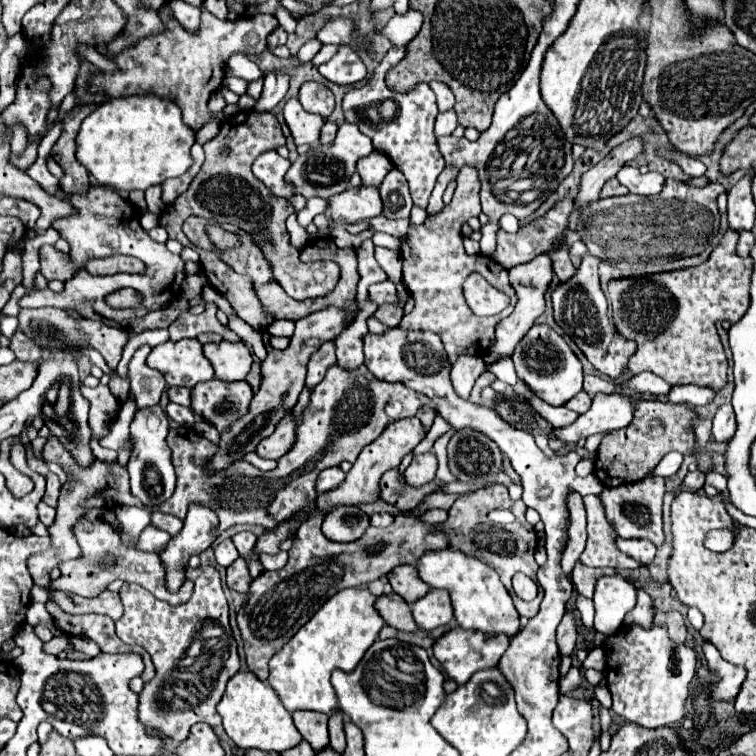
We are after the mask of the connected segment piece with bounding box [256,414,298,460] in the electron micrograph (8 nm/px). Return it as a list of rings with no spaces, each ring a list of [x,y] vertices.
[[[288,414],[284,420],[280,420],[276,430],[266,440],[262,440],[262,444],[258,444],[256,454],[260,458],[274,458],[274,460],[284,456],[294,444],[296,426],[298,426],[298,420],[294,420],[292,414]]]

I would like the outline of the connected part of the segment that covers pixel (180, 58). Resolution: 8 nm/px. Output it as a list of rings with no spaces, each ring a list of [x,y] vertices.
[[[202,6],[200,10],[202,10],[202,26],[200,32],[196,34],[188,34],[176,20],[170,20],[164,14],[160,14],[166,24],[166,32],[158,36],[142,38],[138,44],[118,54],[114,58],[118,70],[112,74],[102,72],[96,78],[92,78],[90,90],[96,92],[102,88],[110,98],[132,96],[132,94],[158,94],[160,98],[174,100],[182,110],[184,122],[194,130],[198,130],[212,118],[220,122],[222,114],[210,116],[208,100],[210,94],[216,92],[224,80],[226,62],[230,60],[232,54],[238,52],[246,56],[262,54],[266,50],[270,32],[274,32],[274,28],[278,28],[280,24],[272,14],[258,14],[232,22],[208,14]]]

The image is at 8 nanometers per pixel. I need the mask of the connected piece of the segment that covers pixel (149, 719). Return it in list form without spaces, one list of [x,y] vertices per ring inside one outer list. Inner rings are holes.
[[[200,566],[184,568],[186,580],[196,582],[196,588],[192,592],[192,598],[188,600],[188,606],[170,606],[164,600],[154,598],[148,590],[140,588],[138,584],[124,584],[120,588],[120,598],[124,604],[124,616],[116,622],[116,634],[126,644],[138,644],[146,648],[146,652],[152,656],[152,662],[156,666],[156,676],[152,682],[144,684],[144,692],[140,694],[140,712],[138,718],[142,724],[152,726],[154,730],[162,732],[162,736],[168,736],[176,742],[182,742],[188,738],[190,726],[196,722],[206,722],[210,726],[220,726],[222,718],[216,712],[216,704],[220,702],[226,682],[238,672],[240,660],[236,652],[236,640],[230,630],[228,622],[228,602],[222,588],[220,574],[214,566]],[[196,636],[196,648],[188,648],[192,644],[192,638]]]

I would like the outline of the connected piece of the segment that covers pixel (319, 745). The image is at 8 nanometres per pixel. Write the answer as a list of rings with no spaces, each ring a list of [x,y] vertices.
[[[298,710],[292,712],[292,718],[302,738],[308,740],[314,750],[322,750],[328,744],[328,716],[322,716],[320,712]]]

